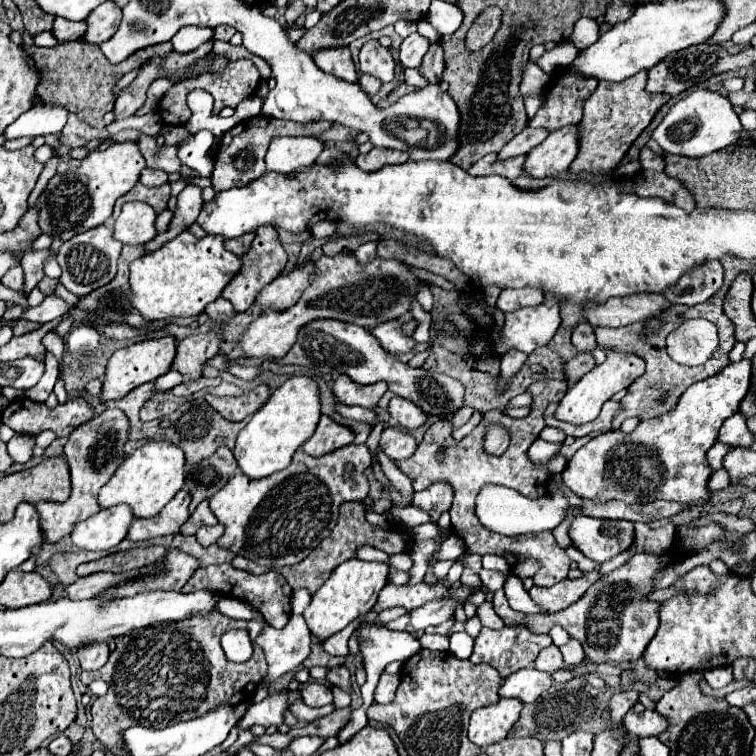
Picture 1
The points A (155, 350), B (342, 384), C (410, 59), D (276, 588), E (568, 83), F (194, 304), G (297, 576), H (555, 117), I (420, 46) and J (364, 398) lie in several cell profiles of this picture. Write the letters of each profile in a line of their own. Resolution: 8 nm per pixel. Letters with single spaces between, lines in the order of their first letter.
A
B J
C I
D
E H
F
G

